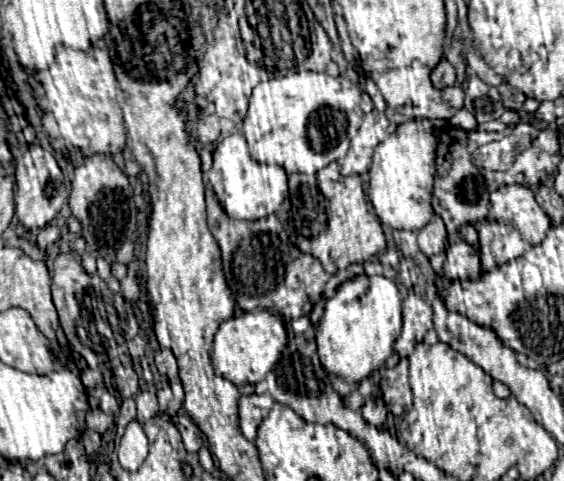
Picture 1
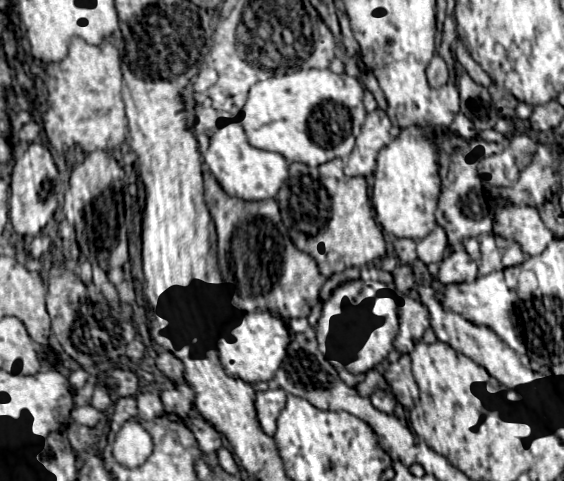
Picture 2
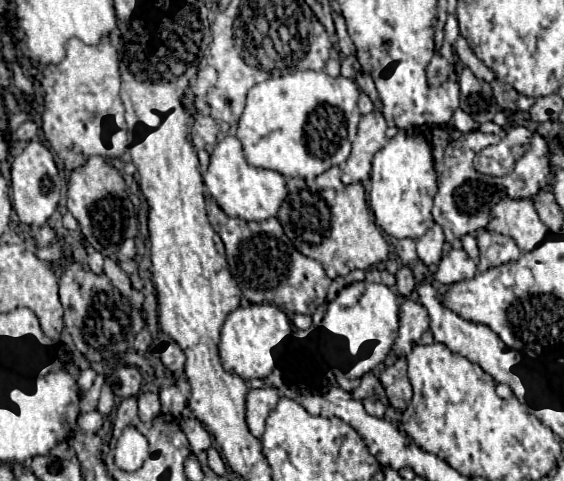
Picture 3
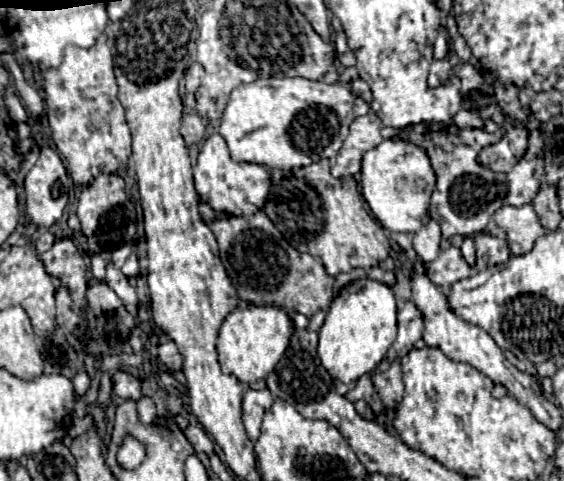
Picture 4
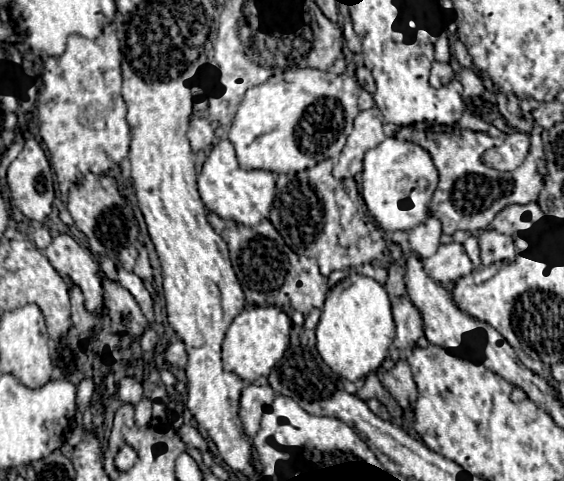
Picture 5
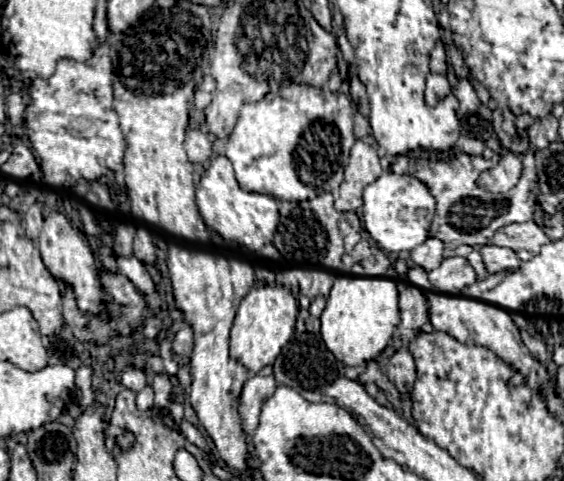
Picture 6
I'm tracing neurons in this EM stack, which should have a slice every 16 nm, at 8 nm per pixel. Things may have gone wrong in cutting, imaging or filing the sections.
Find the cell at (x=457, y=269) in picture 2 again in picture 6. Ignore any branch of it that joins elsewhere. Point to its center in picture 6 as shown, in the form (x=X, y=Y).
(x=456, y=274)

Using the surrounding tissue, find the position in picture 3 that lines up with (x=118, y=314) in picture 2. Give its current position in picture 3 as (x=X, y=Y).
(x=129, y=302)

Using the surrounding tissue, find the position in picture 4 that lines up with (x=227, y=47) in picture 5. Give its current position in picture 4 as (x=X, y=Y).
(x=209, y=48)

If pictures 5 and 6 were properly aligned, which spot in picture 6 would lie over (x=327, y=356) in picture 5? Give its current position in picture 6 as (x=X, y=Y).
(x=330, y=343)

